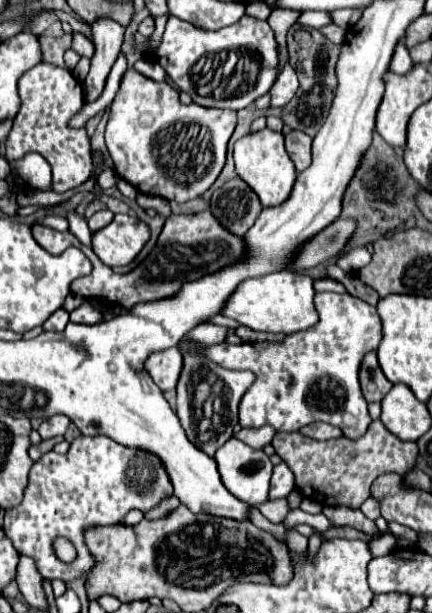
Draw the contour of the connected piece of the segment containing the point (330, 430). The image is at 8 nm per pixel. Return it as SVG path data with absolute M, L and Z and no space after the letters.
M318 423L318 425L308 425L308 427L302 427L300 429L302 435L310 437L310 439L336 439L336 437L342 437L342 431L334 425L326 425L326 423Z

